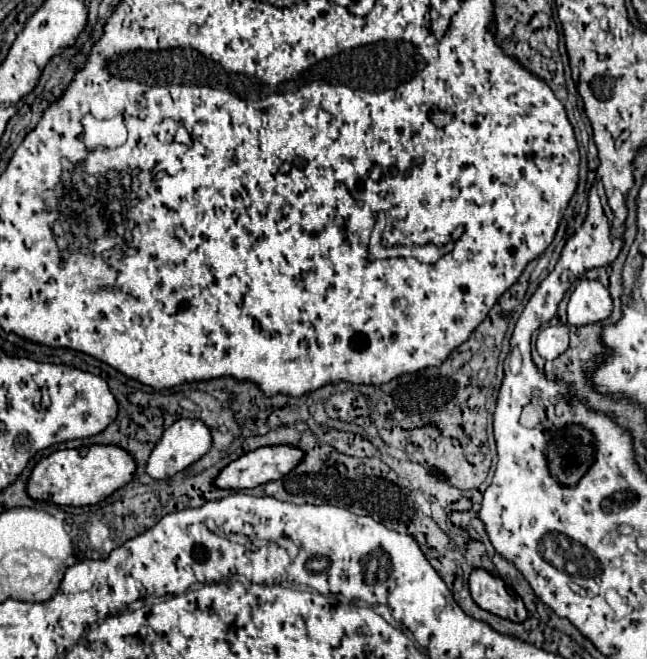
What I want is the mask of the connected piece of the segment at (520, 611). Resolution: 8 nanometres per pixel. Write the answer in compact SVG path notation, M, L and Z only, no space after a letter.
M473 570L469 590L479 608L511 622L527 620L527 610L521 598L501 578L495 578L485 570Z

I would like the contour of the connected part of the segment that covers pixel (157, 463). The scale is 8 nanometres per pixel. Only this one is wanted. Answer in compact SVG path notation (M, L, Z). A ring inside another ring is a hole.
M181 418L171 424L147 460L147 474L153 480L171 478L197 462L211 448L209 428L201 420Z

